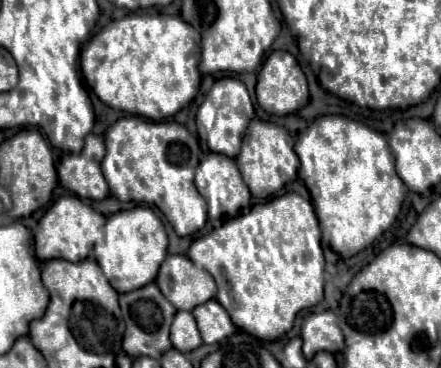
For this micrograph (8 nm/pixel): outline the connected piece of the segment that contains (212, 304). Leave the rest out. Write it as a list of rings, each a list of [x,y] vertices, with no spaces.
[[[211,299],[211,301],[195,307],[193,315],[197,319],[197,327],[199,327],[203,343],[217,343],[237,331],[231,317],[227,315],[227,311],[223,311],[223,307],[219,307],[217,299]]]

